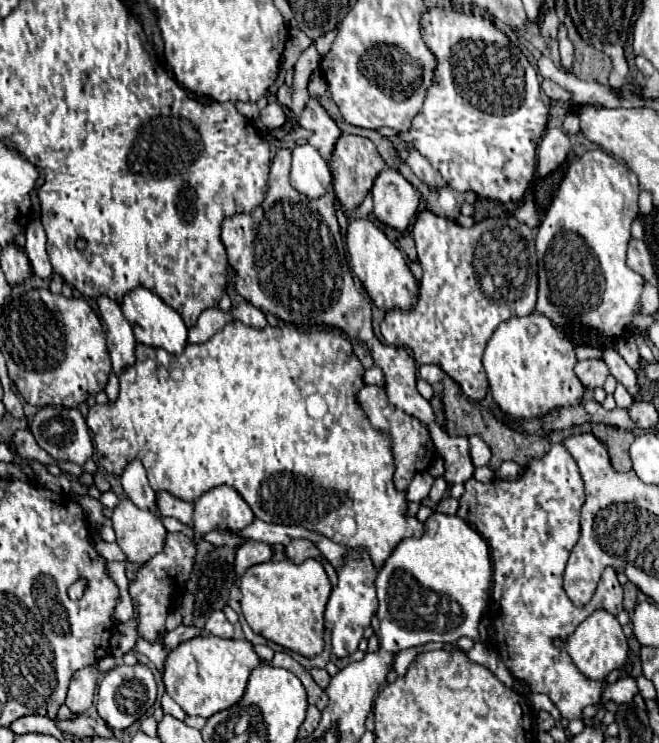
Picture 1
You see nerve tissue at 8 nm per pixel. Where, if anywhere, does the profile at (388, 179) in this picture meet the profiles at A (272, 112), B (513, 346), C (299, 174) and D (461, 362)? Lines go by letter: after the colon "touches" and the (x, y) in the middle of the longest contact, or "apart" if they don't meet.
A: apart
B: apart
C: apart
D: touches (414, 220)

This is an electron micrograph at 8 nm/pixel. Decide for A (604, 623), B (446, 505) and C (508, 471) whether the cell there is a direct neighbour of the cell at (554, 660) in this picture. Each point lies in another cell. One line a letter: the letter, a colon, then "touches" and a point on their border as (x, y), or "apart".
A: touches (570, 655)
B: touches (458, 506)
C: touches (509, 479)

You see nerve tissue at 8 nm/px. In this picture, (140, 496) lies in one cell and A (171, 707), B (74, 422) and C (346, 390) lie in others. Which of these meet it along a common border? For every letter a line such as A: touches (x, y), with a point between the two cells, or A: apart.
A: apart
B: apart
C: touches (146, 471)

